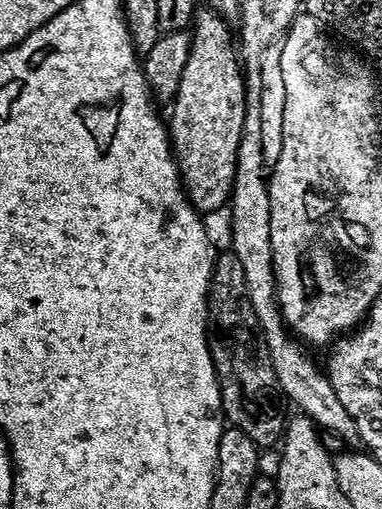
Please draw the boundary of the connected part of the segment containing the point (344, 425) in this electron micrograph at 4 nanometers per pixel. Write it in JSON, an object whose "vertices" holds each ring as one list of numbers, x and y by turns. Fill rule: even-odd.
{"vertices":[[239,56,240,63,243,69,243,75,245,77,245,114,244,114,244,126,241,131,241,138,239,144,239,150,236,156,236,176,233,179,232,194,230,196,229,211,231,210,231,244,230,249,235,253,236,257,240,260,240,265,243,268,244,274,244,286,248,290,249,301,251,302,252,308,255,310,258,324,261,325,262,336,265,340,265,345,268,346,268,352,271,354,272,365,275,367,276,380,280,384,282,395,289,401,289,399,298,407,298,411,301,411,304,415,312,418,313,423,324,431,333,432,339,434,344,443,353,444,359,442,358,438,358,427,355,426,354,419,347,414,347,410,344,409,343,404,340,402,338,395,335,394,334,387,331,386,328,375,321,369,317,368,316,364,301,350,302,345,293,338,288,338,288,329,285,327,285,321,281,316,281,310,277,305,276,301,276,284,274,282,273,272,273,255,271,254,270,244,270,194,267,179,267,162,263,158,263,146,262,146,262,63,257,61,257,64,253,64,253,60,249,60,249,56]]}

